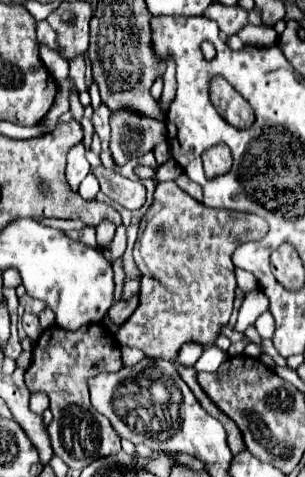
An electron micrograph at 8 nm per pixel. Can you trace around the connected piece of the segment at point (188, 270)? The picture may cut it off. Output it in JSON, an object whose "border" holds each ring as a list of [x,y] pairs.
{"border":[[[174,181],[158,183],[154,201],[140,223],[138,231],[140,243],[136,241],[134,247],[134,261],[142,271],[140,305],[132,313],[132,317],[114,331],[118,345],[136,347],[144,351],[148,359],[166,359],[166,361],[174,361],[184,343],[200,343],[202,347],[214,345],[214,341],[222,333],[222,327],[228,325],[228,317],[232,315],[234,289],[236,289],[232,253],[242,243],[262,239],[266,231],[268,223],[254,213],[212,209],[206,207],[204,203],[194,201]]]}

